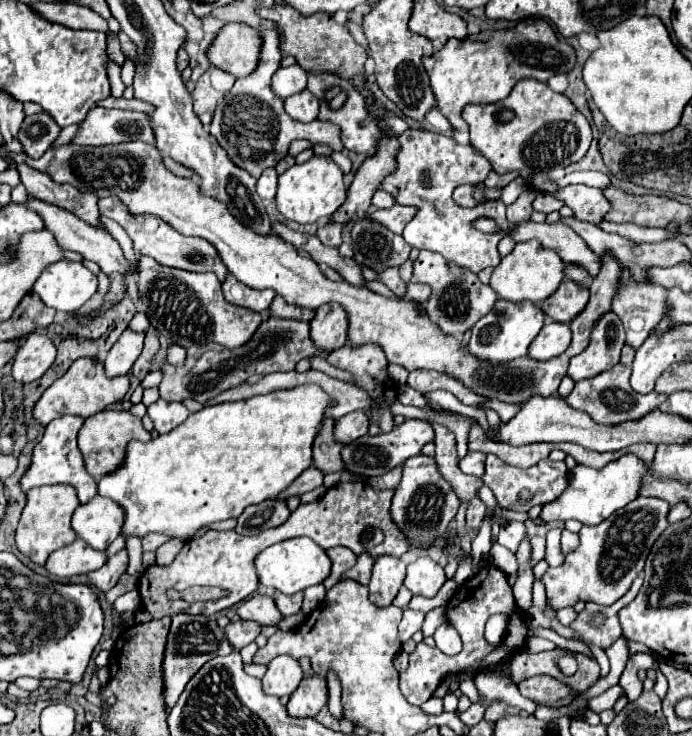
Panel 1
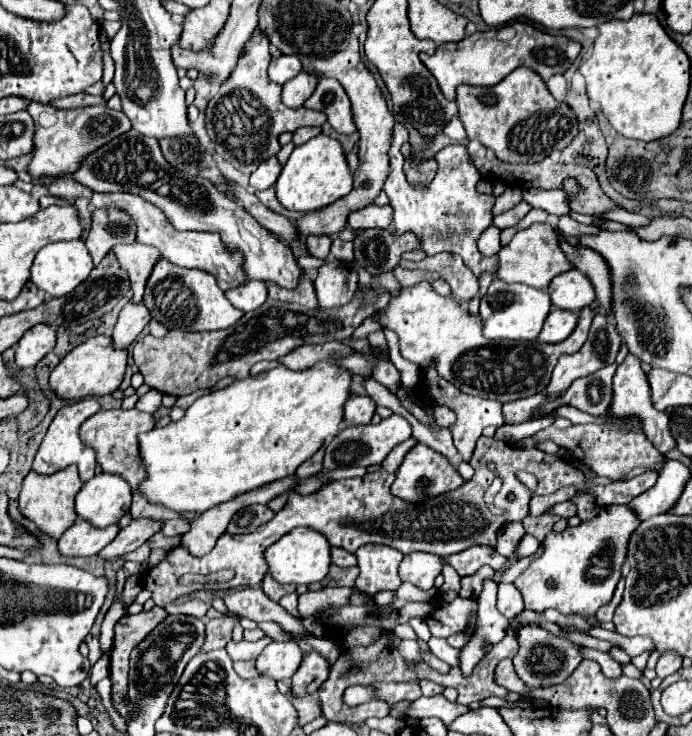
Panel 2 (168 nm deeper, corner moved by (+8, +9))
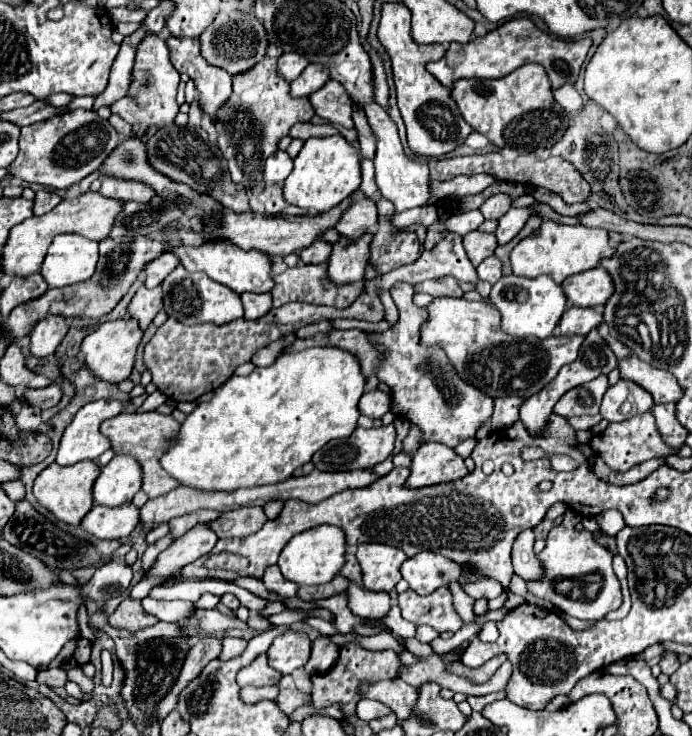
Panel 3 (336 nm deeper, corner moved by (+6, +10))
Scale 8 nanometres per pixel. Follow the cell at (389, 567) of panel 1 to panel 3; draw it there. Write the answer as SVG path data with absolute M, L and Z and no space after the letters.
M358 544L356 558L362 566L362 584L366 590L390 592L402 580L400 566L406 554L388 544Z

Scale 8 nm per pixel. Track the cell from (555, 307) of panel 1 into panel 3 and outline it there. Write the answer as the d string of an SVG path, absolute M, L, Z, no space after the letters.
M596 266L588 272L566 278L562 282L562 290L564 290L570 306L594 308L594 306L606 304L606 300L610 298L610 292L614 292L614 286L612 286L612 280L606 274L606 270Z

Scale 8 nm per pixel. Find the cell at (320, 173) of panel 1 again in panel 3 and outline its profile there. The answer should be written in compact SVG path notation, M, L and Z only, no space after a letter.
M340 134L310 138L294 158L294 170L284 180L284 200L310 212L328 212L360 188L360 156Z

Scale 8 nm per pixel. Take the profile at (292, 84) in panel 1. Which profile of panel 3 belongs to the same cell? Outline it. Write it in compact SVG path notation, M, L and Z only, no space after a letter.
M282 54L280 58L278 58L278 74L284 78L284 80L288 80L288 82L292 82L292 80L296 80L298 78L298 74L304 70L308 66L308 60L304 58L304 56L300 56L300 54Z

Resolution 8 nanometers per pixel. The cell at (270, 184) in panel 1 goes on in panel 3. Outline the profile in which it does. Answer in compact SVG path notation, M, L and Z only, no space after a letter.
M278 150L274 152L268 160L266 160L266 168L264 168L264 182L266 184L282 184L288 174L292 172L292 160L286 152Z

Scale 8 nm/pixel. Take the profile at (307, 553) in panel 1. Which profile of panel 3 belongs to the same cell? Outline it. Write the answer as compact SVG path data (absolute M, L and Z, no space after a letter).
M316 526L302 534L296 534L290 544L286 544L280 552L278 566L286 580L304 586L320 586L330 582L342 568L346 552L344 532L336 526Z

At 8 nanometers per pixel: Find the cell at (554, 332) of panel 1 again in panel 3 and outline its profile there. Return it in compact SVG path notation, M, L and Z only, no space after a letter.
M568 308L562 314L554 332L560 336L572 336L572 334L586 336L592 328L600 326L600 322L602 316L596 314L592 308Z

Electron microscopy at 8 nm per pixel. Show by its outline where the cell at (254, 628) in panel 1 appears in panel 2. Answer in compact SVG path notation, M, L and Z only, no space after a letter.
M224 615L220 619L212 619L206 623L206 639L200 653L208 653L214 649L226 647L226 643L232 639L232 629L240 621L236 615Z

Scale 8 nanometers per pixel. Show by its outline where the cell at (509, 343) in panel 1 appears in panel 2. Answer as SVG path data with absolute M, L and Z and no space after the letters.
M494 279L488 293L480 301L480 315L484 319L484 337L488 339L512 339L512 341L534 341L544 325L552 307L546 289L532 289L528 285L504 283Z

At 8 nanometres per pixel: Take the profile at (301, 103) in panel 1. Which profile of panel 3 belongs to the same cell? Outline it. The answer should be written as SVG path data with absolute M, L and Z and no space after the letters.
M308 64L308 68L302 70L302 74L294 82L290 82L290 96L292 98L310 96L318 88L322 88L322 84L326 84L328 78L330 76L326 68L322 68L320 64Z

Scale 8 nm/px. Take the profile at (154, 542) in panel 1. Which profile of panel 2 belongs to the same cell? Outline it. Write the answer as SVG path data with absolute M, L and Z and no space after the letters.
M172 519L172 521L164 521L162 533L166 537L176 537L176 535L184 535L190 529L188 521L180 521L180 519Z

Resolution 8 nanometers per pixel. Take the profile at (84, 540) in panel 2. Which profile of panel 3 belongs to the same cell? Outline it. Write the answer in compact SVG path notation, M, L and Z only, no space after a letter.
M130 502L122 508L102 508L92 506L92 510L82 520L82 530L100 538L100 540L120 540L130 536L130 532L138 526L138 508Z

